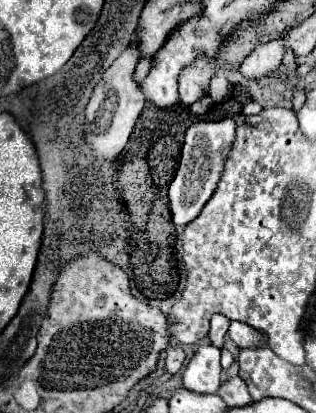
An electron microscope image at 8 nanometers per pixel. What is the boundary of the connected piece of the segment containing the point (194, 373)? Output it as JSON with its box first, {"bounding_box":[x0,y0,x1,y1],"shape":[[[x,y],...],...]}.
{"bounding_box":[182,346,220,394],"shape":[[[200,346],[188,362],[182,374],[182,382],[190,392],[214,394],[220,386],[220,374],[220,350],[214,346]]]}

